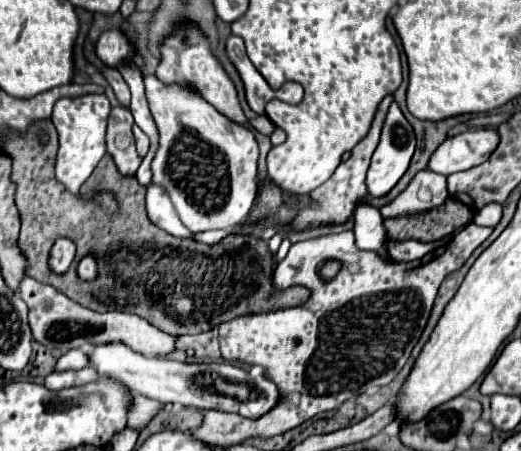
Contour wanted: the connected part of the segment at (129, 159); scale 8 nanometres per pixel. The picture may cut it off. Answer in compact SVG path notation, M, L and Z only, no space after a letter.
M114 107L108 117L106 151L112 155L122 175L136 175L142 159L138 159L132 137L132 115L126 107Z

